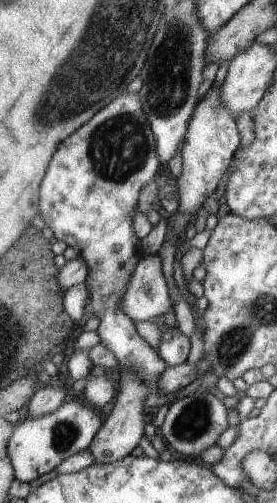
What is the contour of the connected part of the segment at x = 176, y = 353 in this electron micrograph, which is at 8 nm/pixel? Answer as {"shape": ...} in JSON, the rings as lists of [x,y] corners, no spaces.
{"shape":[[[156,320],[159,333],[159,347],[157,353],[160,358],[168,365],[174,366],[186,361],[190,350],[190,341],[185,335],[181,334],[177,328],[164,327],[161,320]]]}

